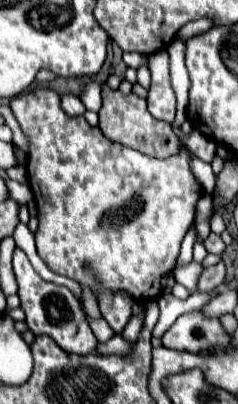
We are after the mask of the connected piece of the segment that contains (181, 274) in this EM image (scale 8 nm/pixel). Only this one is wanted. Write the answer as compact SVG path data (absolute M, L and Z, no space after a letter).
M190 261L188 265L182 265L174 271L176 282L186 287L191 293L197 291L198 277L202 273L202 265L196 261Z

